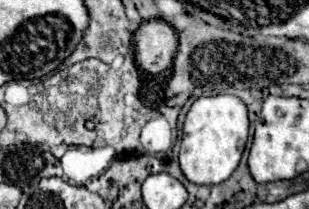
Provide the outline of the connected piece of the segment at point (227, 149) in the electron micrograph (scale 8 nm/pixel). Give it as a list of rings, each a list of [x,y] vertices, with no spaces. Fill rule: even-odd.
[[[234,95],[200,97],[192,103],[186,121],[180,147],[180,169],[188,181],[196,185],[216,185],[226,181],[240,163],[246,139],[248,139],[248,111],[242,99]]]

